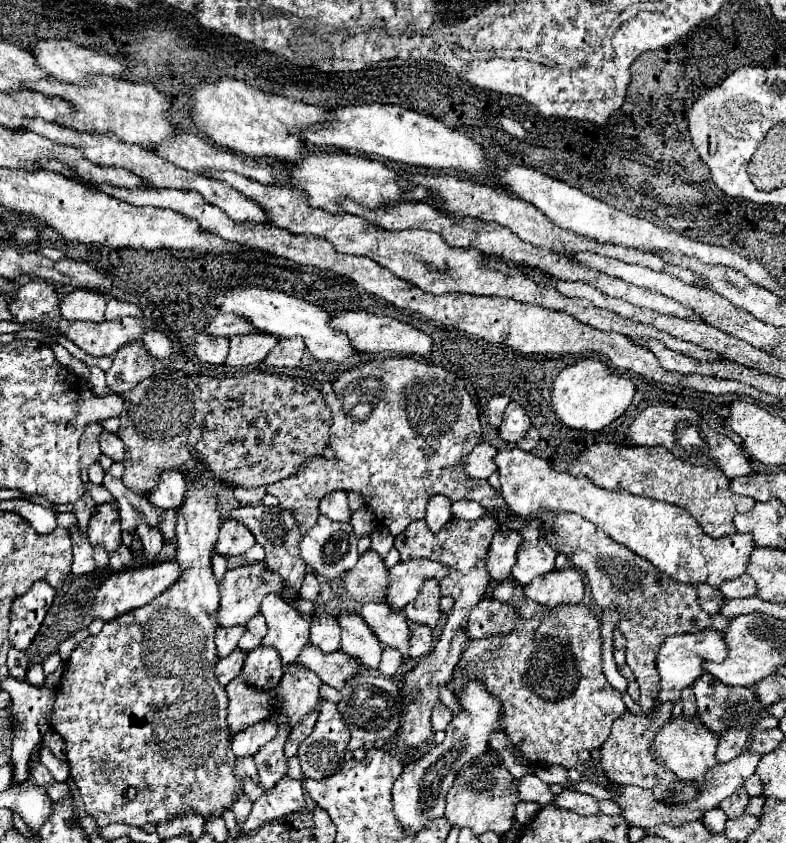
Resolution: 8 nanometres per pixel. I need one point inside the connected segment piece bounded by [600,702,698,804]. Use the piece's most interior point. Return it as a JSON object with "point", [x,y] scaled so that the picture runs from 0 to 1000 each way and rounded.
{"point":[796,900]}

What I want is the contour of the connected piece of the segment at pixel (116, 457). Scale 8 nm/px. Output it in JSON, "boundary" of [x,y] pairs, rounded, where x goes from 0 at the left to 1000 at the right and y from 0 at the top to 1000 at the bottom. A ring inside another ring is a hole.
{"boundary":[[[130,510],[130,515],[125,517],[127,524],[127,534],[130,539],[140,541],[145,548],[155,548],[158,543],[158,527],[153,527],[153,520],[137,510]]]}

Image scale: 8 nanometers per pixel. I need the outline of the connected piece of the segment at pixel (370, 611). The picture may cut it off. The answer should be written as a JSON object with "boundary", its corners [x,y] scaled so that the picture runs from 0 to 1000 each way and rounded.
{"boundary":[[[468,714],[461,719],[461,733],[489,766],[504,769],[511,778],[517,778],[522,745],[514,731],[504,728],[494,716]]]}

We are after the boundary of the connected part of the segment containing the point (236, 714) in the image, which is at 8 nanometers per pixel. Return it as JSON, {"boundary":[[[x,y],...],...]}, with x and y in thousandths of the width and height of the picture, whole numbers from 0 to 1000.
{"boundary":[[[300,802],[288,814],[288,821],[293,828],[290,859],[295,868],[310,866],[331,854],[341,854],[351,842],[346,823],[341,819],[316,814],[316,809],[308,802]]]}

